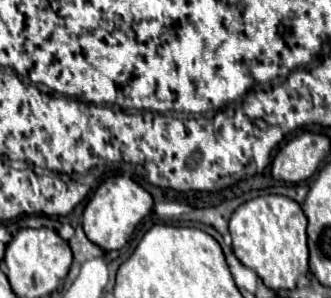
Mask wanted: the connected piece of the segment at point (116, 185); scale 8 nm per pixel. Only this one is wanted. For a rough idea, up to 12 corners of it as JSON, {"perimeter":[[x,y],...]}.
{"perimeter":[[128,175],[98,185],[82,215],[102,251],[122,249],[152,211]]}

